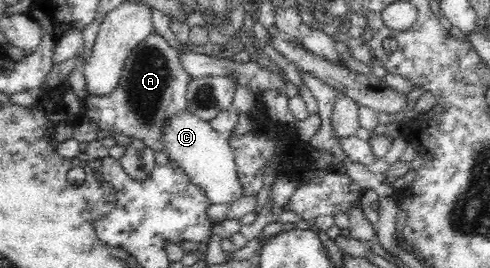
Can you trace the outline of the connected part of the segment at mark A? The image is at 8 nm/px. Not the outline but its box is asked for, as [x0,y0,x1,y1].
[83,33,191,151]

